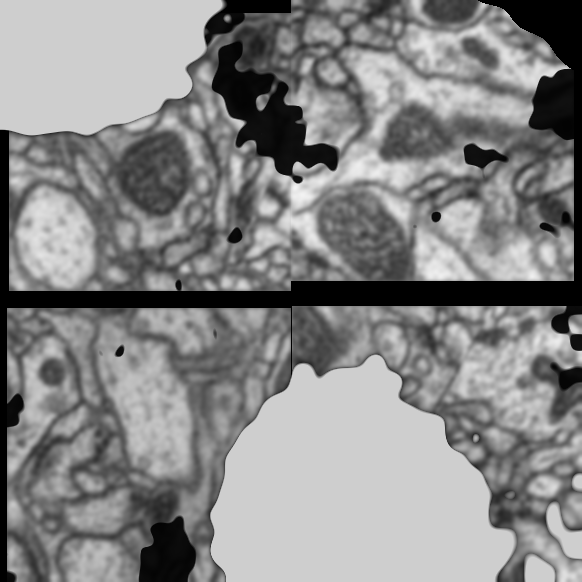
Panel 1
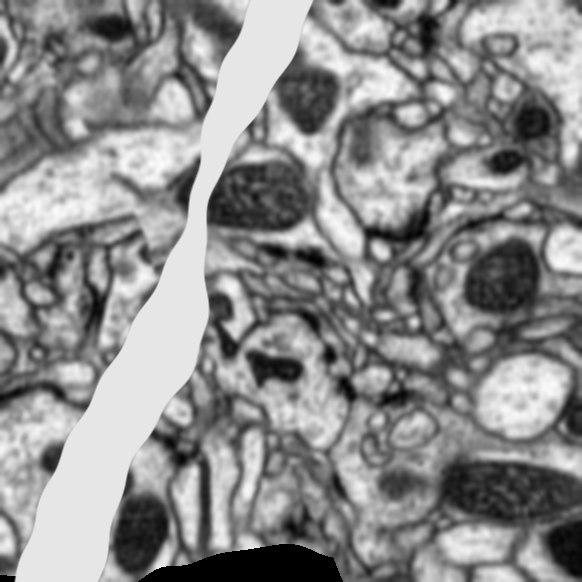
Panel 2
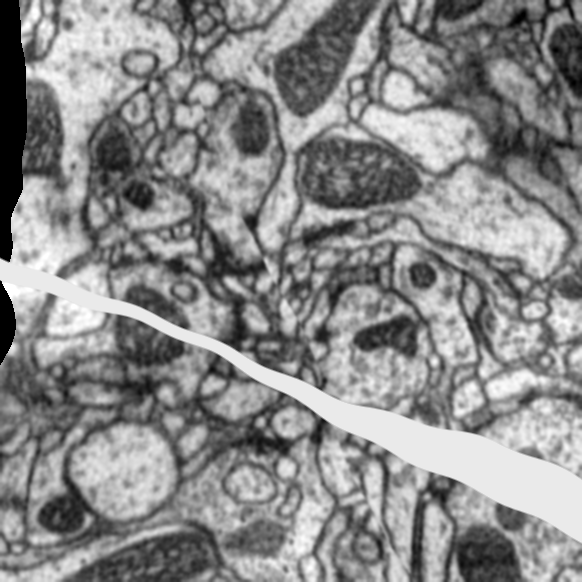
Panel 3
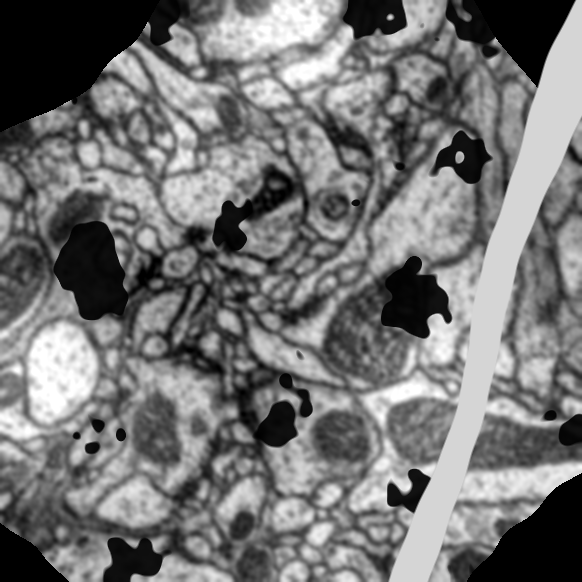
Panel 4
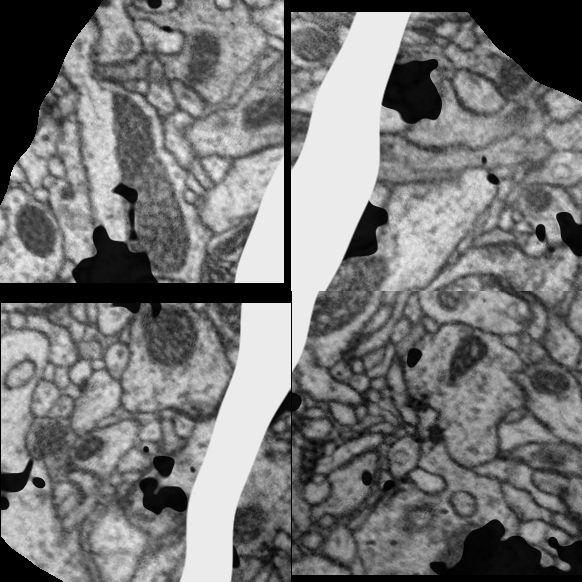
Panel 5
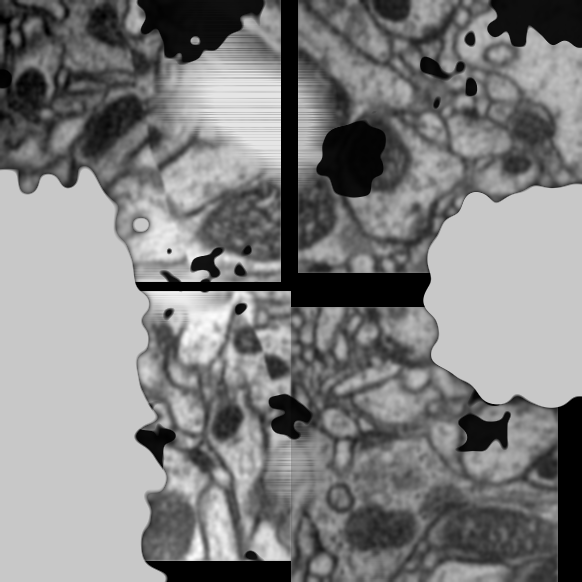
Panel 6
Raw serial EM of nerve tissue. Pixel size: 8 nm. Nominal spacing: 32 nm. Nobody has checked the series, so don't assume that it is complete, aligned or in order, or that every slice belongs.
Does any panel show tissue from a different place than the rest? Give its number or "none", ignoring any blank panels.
none

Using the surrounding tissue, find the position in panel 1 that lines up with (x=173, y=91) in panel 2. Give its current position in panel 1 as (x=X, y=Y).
(x=468, y=209)

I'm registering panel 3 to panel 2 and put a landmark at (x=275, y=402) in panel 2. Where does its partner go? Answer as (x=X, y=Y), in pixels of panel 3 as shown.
(x=384, y=371)

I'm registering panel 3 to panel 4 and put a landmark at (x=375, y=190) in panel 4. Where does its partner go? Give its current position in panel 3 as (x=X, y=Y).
(x=459, y=262)

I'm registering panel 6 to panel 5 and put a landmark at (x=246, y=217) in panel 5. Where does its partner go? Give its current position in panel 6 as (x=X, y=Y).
(x=228, y=190)

